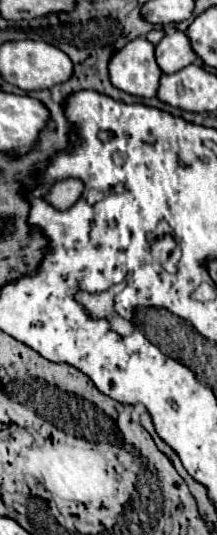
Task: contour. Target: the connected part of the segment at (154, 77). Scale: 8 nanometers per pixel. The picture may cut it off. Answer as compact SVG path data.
M131 40L109 62L109 80L115 88L139 96L153 98L159 88L161 70L153 56L153 44L147 40Z

